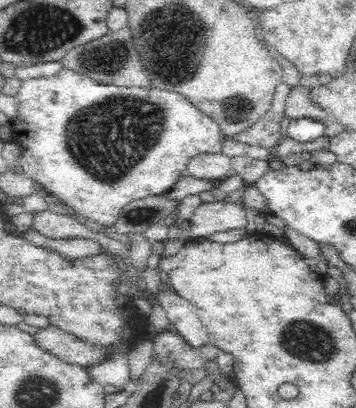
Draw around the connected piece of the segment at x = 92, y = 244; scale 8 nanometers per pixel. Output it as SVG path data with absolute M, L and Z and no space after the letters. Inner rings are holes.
M34 228L27 230L21 236L27 242L39 248L44 248L45 250L58 254L67 262L86 259L89 256L105 255L114 264L114 268L118 268L118 270L123 272L127 268L125 258L121 254L113 254L111 250L105 250L105 247L102 247L94 240L81 240L79 238L73 238L73 240L53 240L52 238L45 238L45 236L37 232Z

